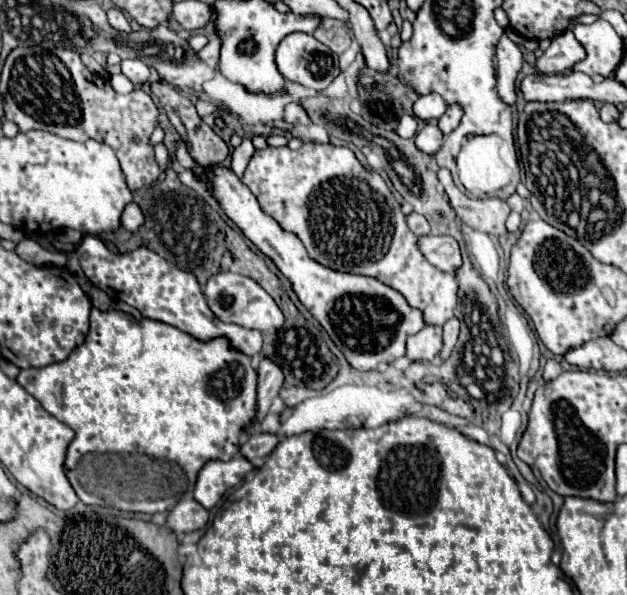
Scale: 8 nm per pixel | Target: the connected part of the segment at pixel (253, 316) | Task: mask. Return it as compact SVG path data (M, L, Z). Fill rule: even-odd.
M220 272L212 276L204 288L204 294L208 298L208 304L212 312L222 320L222 322L234 322L244 328L256 328L260 332L276 332L284 324L284 316L272 296L256 284L252 278L234 274L234 272Z

